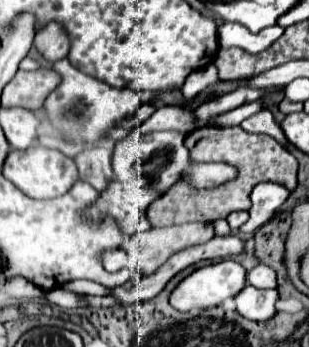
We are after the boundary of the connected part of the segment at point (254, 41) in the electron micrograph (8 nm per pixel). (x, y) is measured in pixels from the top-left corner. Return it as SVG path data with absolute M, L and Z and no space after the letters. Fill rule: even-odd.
M224 22L218 28L218 40L220 40L220 48L230 48L230 46L238 46L250 54L258 54L262 50L266 50L270 44L274 44L280 36L282 36L284 28L280 26L270 26L260 30L258 34L252 34L246 26L242 24L234 24L234 22Z

